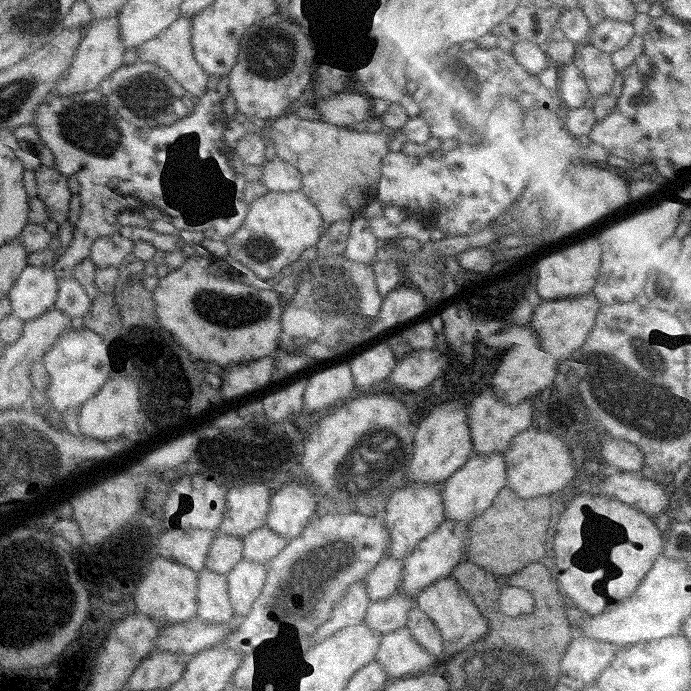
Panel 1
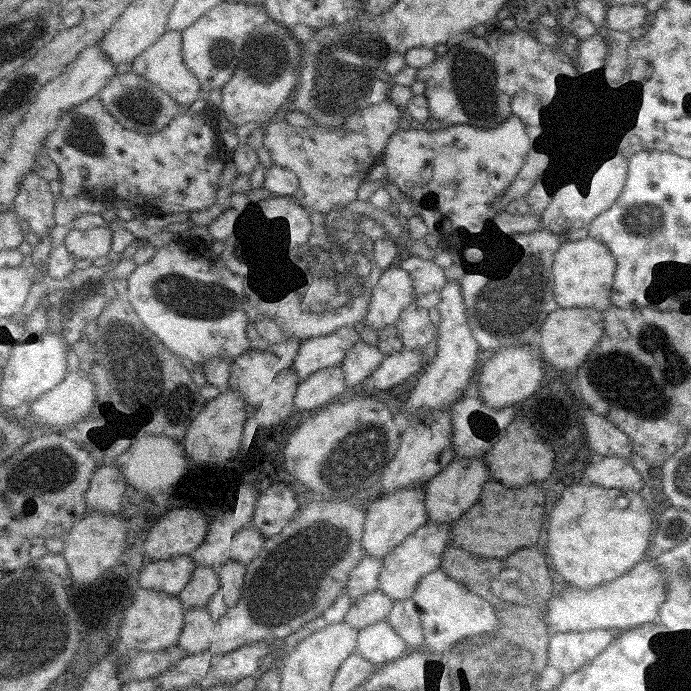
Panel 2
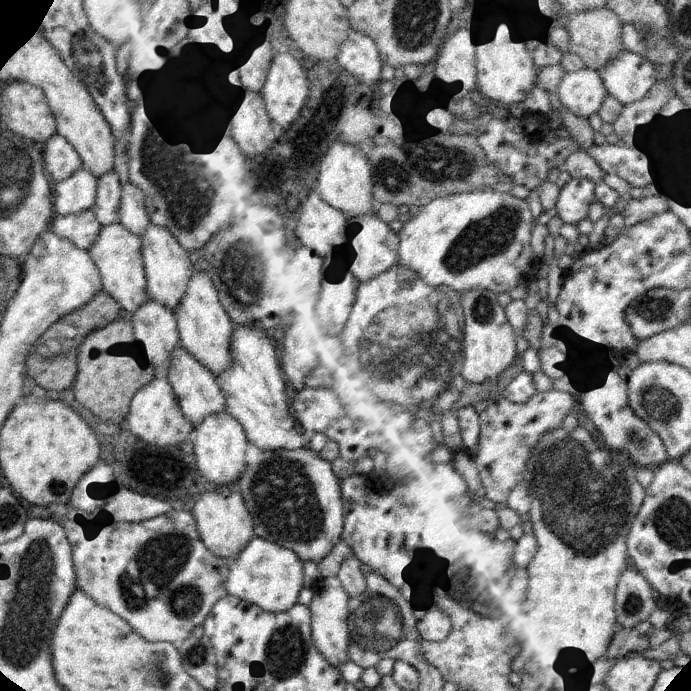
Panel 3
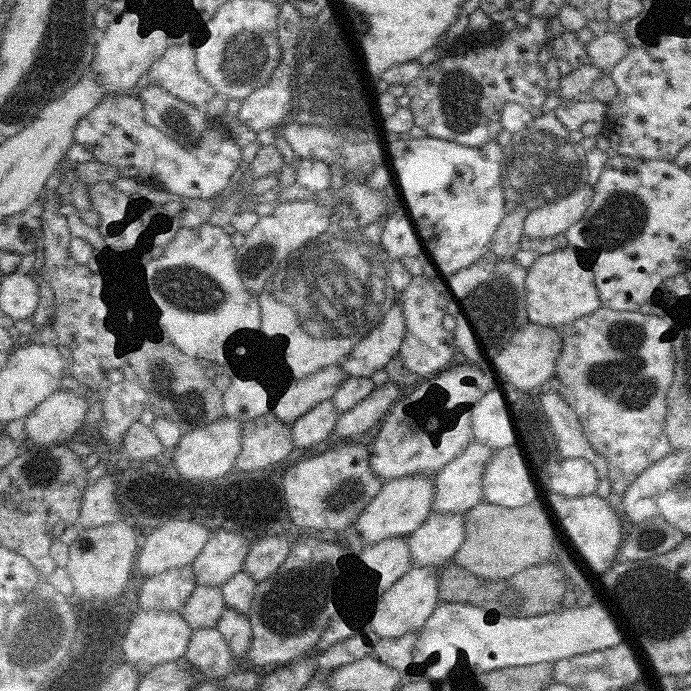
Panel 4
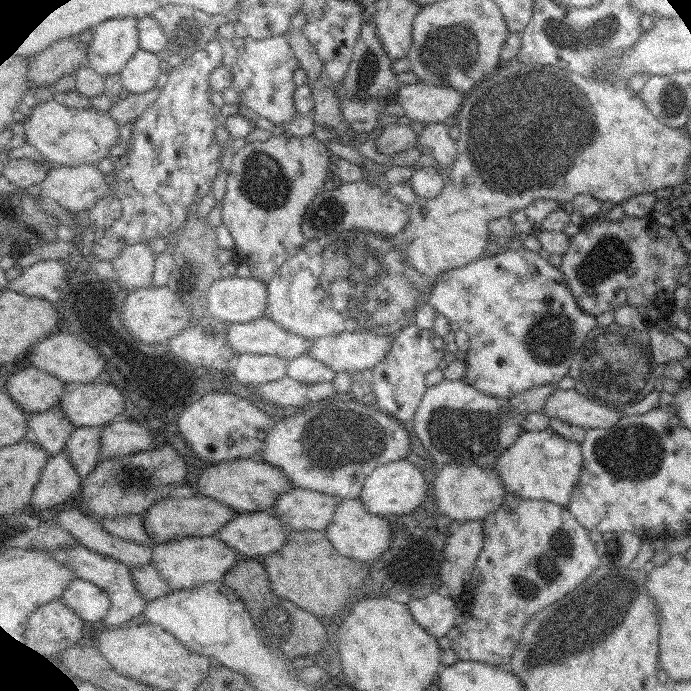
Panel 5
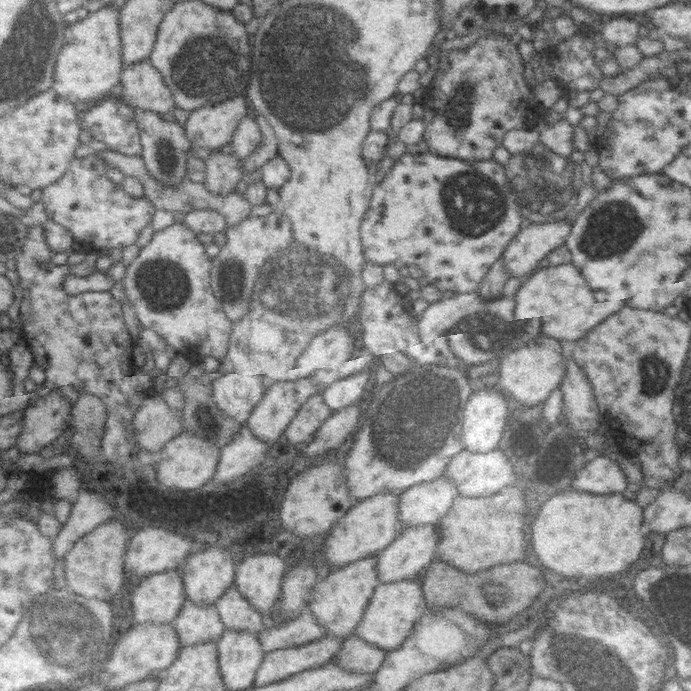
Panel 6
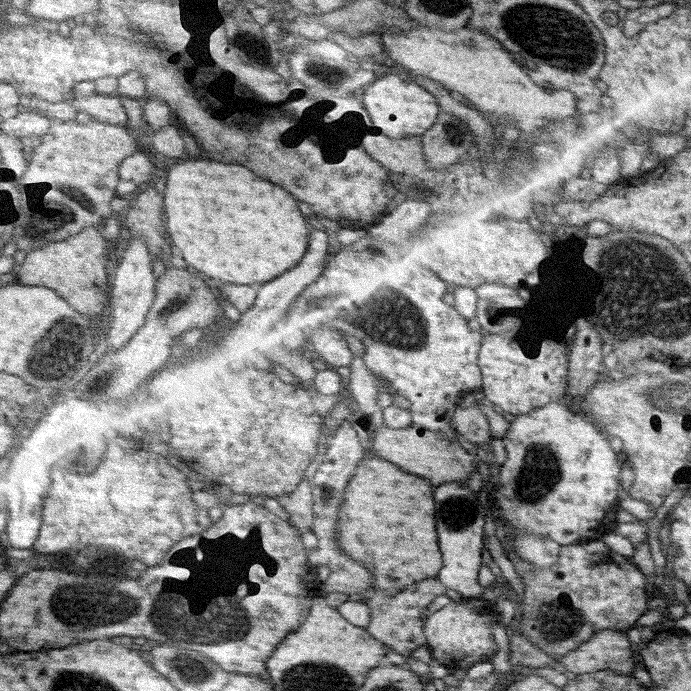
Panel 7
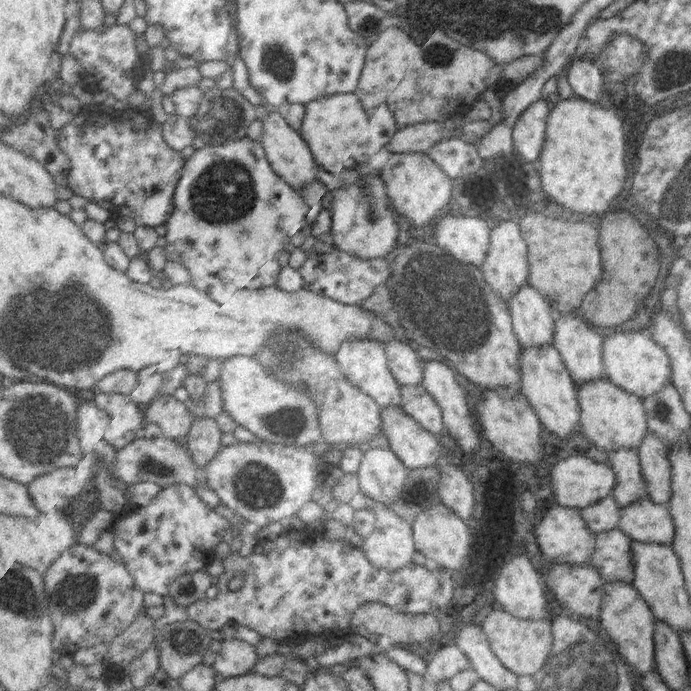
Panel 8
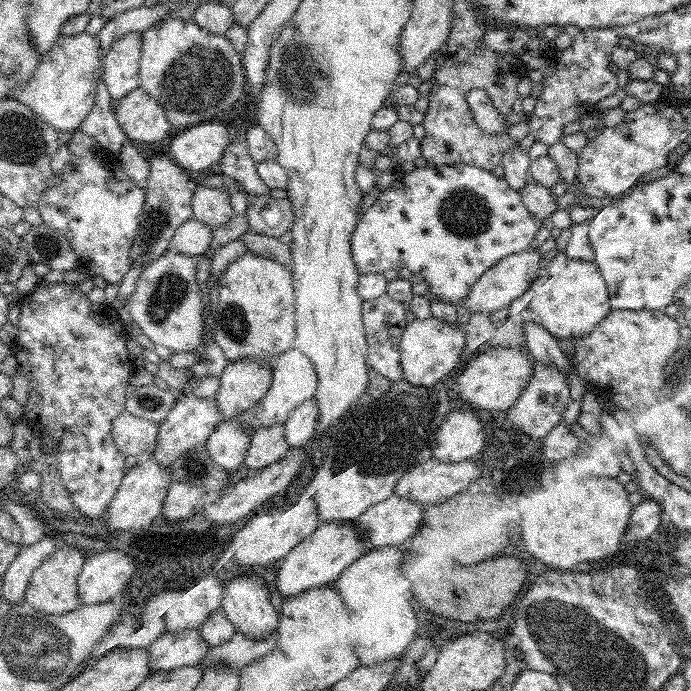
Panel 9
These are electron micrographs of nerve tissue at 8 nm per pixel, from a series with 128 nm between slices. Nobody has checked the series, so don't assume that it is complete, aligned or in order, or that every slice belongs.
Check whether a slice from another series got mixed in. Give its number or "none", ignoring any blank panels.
7

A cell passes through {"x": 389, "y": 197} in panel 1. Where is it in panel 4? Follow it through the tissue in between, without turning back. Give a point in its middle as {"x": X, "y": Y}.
{"x": 448, "y": 198}

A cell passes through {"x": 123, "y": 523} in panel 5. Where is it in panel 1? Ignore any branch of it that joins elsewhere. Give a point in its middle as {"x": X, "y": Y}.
{"x": 384, "y": 581}

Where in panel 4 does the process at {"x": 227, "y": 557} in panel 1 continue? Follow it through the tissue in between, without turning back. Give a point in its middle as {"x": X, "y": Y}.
{"x": 207, "y": 606}

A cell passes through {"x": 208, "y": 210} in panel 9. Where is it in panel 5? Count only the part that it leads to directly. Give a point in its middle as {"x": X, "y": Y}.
{"x": 397, "y": 139}

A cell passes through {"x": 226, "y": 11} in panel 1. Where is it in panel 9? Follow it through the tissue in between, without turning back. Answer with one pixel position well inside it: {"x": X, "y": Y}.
{"x": 195, "y": 75}

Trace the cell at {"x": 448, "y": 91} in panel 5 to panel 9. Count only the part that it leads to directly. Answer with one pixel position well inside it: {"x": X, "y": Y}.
{"x": 199, "y": 148}

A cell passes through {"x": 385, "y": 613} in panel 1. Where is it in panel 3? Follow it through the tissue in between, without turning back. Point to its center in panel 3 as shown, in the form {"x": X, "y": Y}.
{"x": 105, "y": 207}

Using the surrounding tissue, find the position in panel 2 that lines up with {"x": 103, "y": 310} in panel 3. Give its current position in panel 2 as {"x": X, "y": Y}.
{"x": 450, "y": 561}

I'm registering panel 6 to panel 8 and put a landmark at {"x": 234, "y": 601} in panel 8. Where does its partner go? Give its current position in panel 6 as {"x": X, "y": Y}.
{"x": 49, "y": 283}

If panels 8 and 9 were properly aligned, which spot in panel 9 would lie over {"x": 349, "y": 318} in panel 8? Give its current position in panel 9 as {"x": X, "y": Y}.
{"x": 346, "y": 352}

